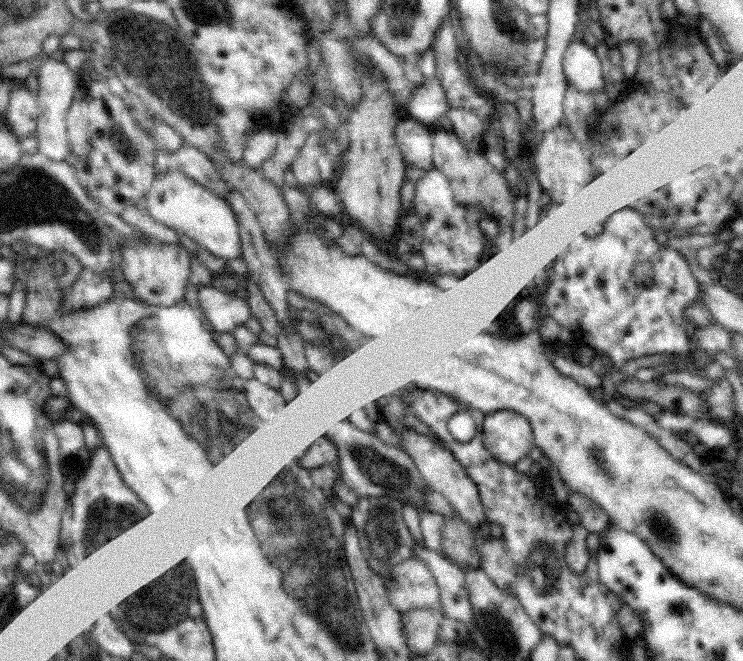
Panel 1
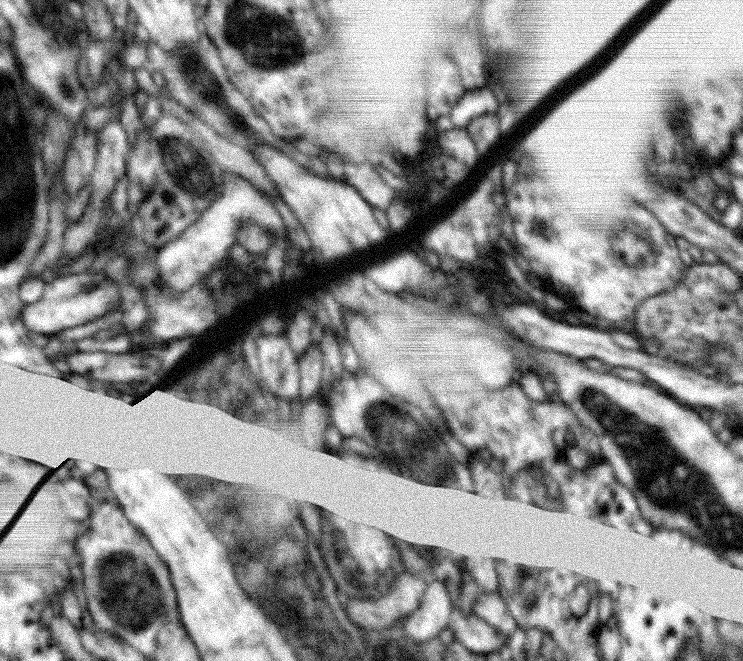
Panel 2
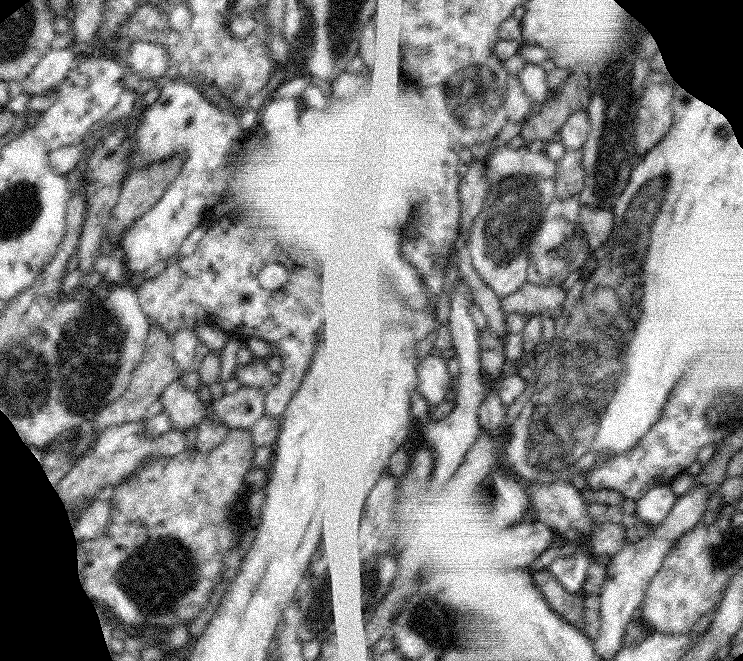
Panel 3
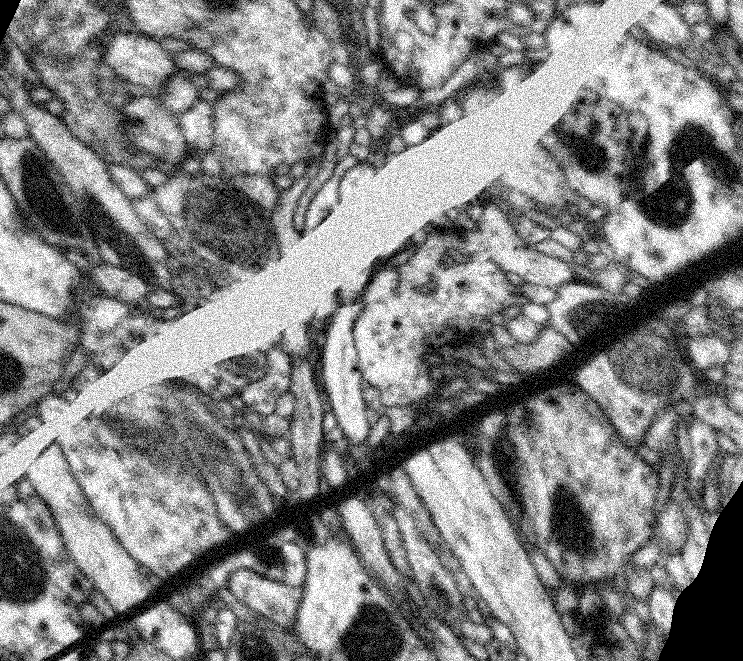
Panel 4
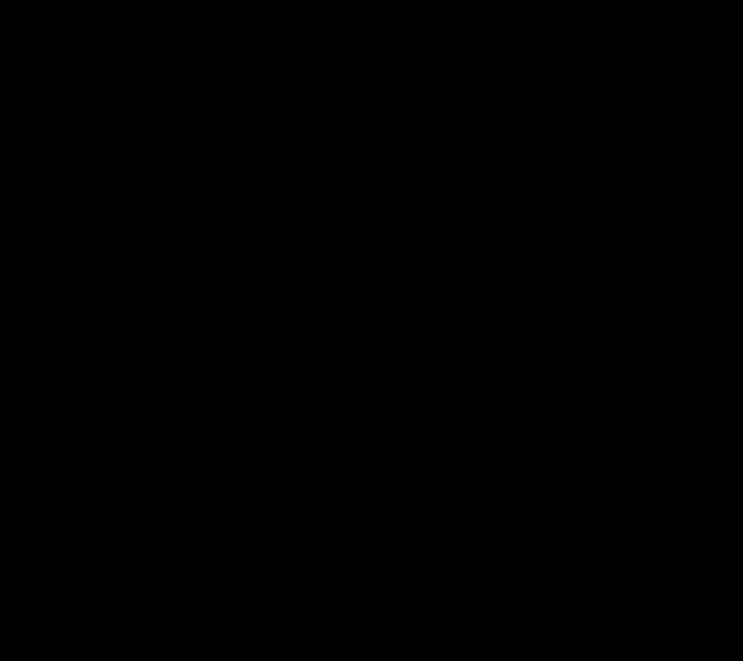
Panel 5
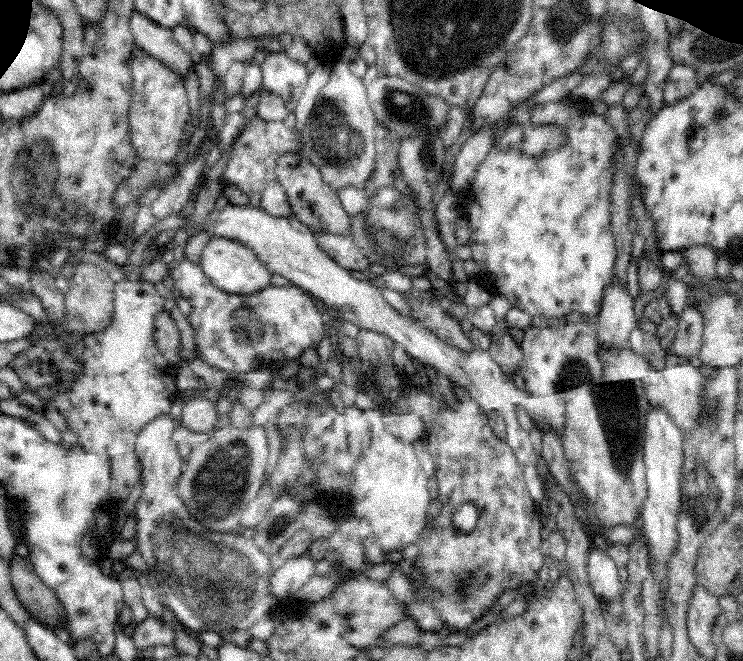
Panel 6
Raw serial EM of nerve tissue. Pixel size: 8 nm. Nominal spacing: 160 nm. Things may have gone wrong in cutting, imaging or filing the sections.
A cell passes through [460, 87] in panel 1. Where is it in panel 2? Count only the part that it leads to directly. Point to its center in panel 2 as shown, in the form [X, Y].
[466, 51]

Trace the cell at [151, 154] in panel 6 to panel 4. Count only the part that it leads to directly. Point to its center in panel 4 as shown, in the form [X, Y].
[283, 52]

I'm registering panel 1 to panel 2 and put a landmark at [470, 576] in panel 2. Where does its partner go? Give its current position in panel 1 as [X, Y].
[481, 559]

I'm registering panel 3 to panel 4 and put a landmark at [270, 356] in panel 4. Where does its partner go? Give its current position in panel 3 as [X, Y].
[501, 282]

